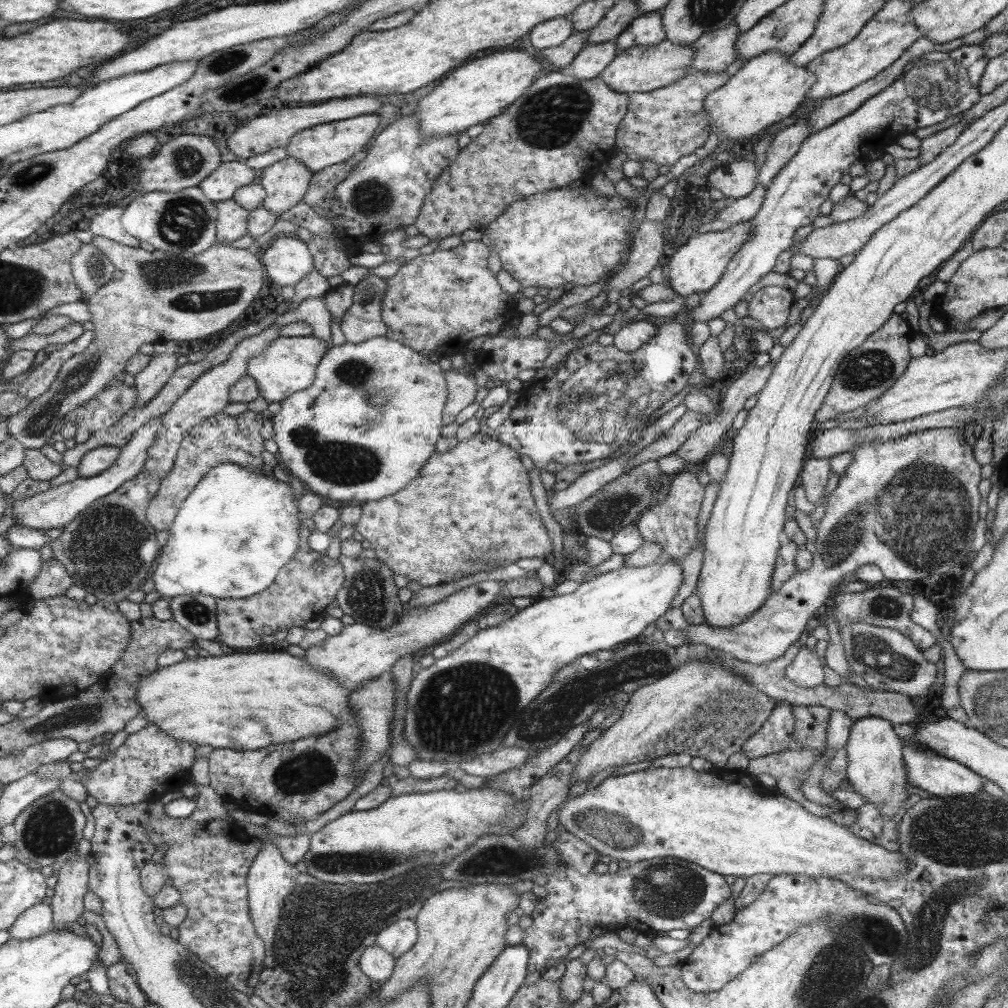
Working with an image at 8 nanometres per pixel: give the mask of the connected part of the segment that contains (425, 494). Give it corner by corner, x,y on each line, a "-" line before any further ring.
485,431
476,433
468,441
454,442
452,447
446,453
434,454
429,462
421,468
417,479
414,479
402,491
396,492
394,495
385,496
384,499
377,501
368,501
361,505
362,514
358,523
356,523
356,530
364,536
371,544
371,548
376,552
378,560
384,562
394,574
405,576
408,580
420,584
420,586
436,586
441,583
450,583
452,580
459,580
462,578
470,579
476,577
481,573
487,573
490,570
515,563
520,558
546,558
548,552
552,552
552,540
546,534
544,524
540,522
540,516
536,512
534,506
534,498
530,492
530,480
528,480
528,472
520,462
517,449
512,450
510,445
492,439

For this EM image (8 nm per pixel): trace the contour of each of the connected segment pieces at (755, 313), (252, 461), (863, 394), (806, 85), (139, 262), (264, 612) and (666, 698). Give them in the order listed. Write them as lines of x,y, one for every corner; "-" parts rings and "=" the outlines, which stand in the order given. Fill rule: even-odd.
767,286
757,291
748,305
748,315
767,329
780,328
786,324
794,296
780,286
=
248,408
235,417
220,412
190,430
181,443
173,470
162,480
161,491
154,496
153,502
150,502
150,524
154,524
156,530
168,530
170,524
176,520
174,516
181,510
181,506
193,493
194,488
201,483
206,474
220,464
232,462
254,472
262,472
262,468
266,468
266,436
262,436
266,420
262,411
=
894,313
888,322
874,332
874,335
871,335
861,347
850,351
841,364
824,406
817,412
818,422
838,418
839,414
842,415
850,410
858,410
874,402
874,399
878,399
880,395
886,394
886,391
905,374
908,362
912,358
908,352
910,340
912,340
912,330
908,322
904,322
900,314
=
768,50
758,54
744,63
724,87
706,98
705,108
713,121
713,133
718,134
720,140
727,139
730,142
756,136
760,130
788,118
812,90
814,82
814,73
806,65
793,64
785,53
=
95,236
95,246
110,256
112,263
122,271
122,279
111,283
98,291
89,302
92,322
96,325
97,338
82,355
76,356
64,365
52,388
22,412
9,418
10,433
29,449
43,449
50,438
59,430
62,420
78,407
106,391
118,374
125,372
130,359
138,354
142,344
157,342
194,341
217,334
240,318
261,292
264,266
260,260
250,254
253,248
238,249
230,244
214,245
209,251
192,254
190,260
180,260
174,254
164,254
160,250
147,252
139,248
126,247
108,238
=
303,519
301,523
301,548
294,558
290,560
278,576
276,582
265,591
257,595
241,599
218,599
217,622
219,635
216,640
232,648
254,648
260,646
260,636
266,636
292,626
305,627
310,620
316,620
324,610
337,598
345,582
344,565
338,559
332,560
327,554
312,550
308,546
308,536
314,532
314,520
-
321,560
326,564
324,571
317,572
312,569
314,562
=
690,660
678,668
674,668
672,672
668,672
667,676
659,678
658,681
653,684
646,684
641,688
638,688
634,693
630,694
628,705
625,707
624,715
615,724
612,724
610,728
602,732
602,735
588,748
588,751
579,759
578,765
575,767
576,771
572,772
572,785
580,780
588,780
593,776
596,776
597,772
602,772
607,768
623,767
625,765
637,764
644,761
652,761
656,758
663,758
670,754
688,754
692,757
700,757
710,761
715,769
726,769
726,764
729,757
737,752
740,752
745,743
749,740
750,736
754,736
761,727
765,724
765,721
773,715
773,711
777,707
776,701
772,697
768,697
765,693
762,693
758,689
754,689
744,677
738,677
738,672
730,672
728,668
724,668
722,664
714,662
714,660

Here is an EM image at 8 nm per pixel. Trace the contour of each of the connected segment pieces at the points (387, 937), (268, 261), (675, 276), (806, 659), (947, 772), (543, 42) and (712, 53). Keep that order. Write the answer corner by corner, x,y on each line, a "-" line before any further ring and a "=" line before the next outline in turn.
402,919
381,931
376,944
392,954
394,959
398,959
413,948
419,934
416,920
=
278,238
264,252
266,273
280,287
295,287
308,272
315,270
313,254
299,238
=
750,220
732,225
723,232
703,232
695,234
682,246
675,248
669,262
664,263
668,286
680,296
690,296
694,292
708,292
717,286
725,275
734,255
742,250
742,244
749,241
753,226
=
800,649
785,668
785,676
795,686
813,688
824,683
824,667
816,650
=
904,747
909,784
934,796
976,794
982,790
982,777
966,765
937,756
924,749
=
560,17
538,24
529,32
530,42
534,48
541,51
550,47
560,46
576,30
569,17
=
735,23
702,35
696,43
691,44
697,53
694,55
694,71
725,71
738,56
736,39
740,36
741,29

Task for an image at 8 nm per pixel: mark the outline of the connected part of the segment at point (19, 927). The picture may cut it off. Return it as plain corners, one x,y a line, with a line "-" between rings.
44,902
24,912
10,930
10,939
30,940
48,934
56,925
55,910
51,904

